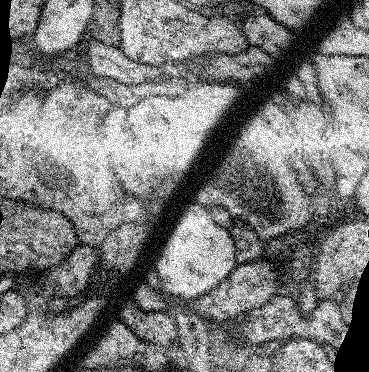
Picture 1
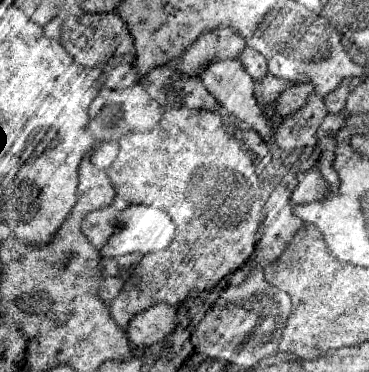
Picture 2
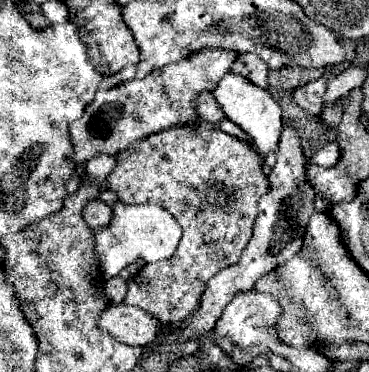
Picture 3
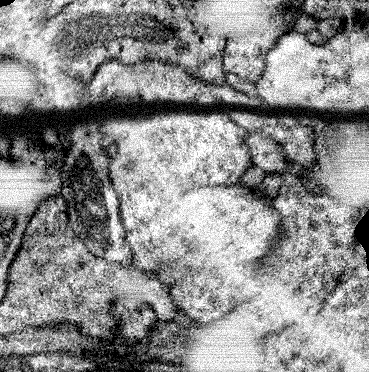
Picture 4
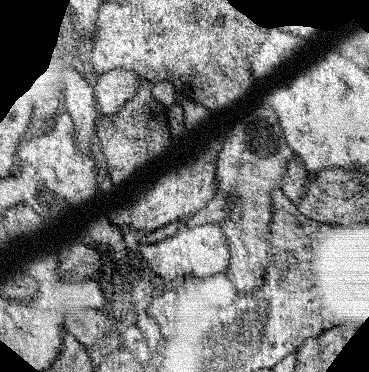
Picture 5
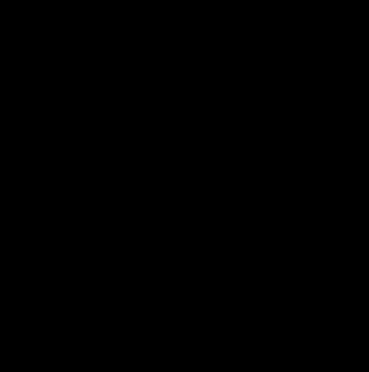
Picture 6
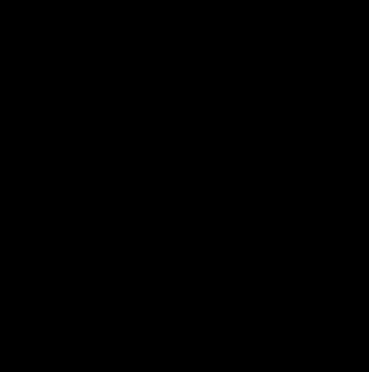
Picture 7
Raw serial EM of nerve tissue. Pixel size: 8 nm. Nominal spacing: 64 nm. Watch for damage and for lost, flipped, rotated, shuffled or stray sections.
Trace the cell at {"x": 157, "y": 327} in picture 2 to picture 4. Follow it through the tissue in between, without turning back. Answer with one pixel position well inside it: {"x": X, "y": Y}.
{"x": 252, "y": 320}

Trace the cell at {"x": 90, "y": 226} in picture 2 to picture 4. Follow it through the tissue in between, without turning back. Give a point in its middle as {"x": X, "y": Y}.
{"x": 270, "y": 186}

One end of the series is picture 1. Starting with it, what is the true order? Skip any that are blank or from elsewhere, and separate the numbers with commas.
1, 4, 3, 5, 2

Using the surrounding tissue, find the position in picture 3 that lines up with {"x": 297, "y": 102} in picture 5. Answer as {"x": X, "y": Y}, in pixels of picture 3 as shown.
{"x": 56, "y": 117}

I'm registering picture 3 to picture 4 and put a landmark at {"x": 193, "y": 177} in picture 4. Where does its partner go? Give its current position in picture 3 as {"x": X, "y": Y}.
{"x": 163, "y": 199}

